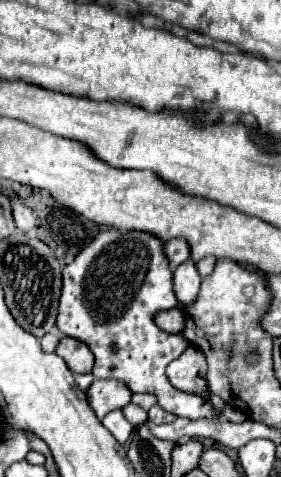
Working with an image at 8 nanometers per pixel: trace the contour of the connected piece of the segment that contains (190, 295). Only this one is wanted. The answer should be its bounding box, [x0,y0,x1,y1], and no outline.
[173,260,201,308]

